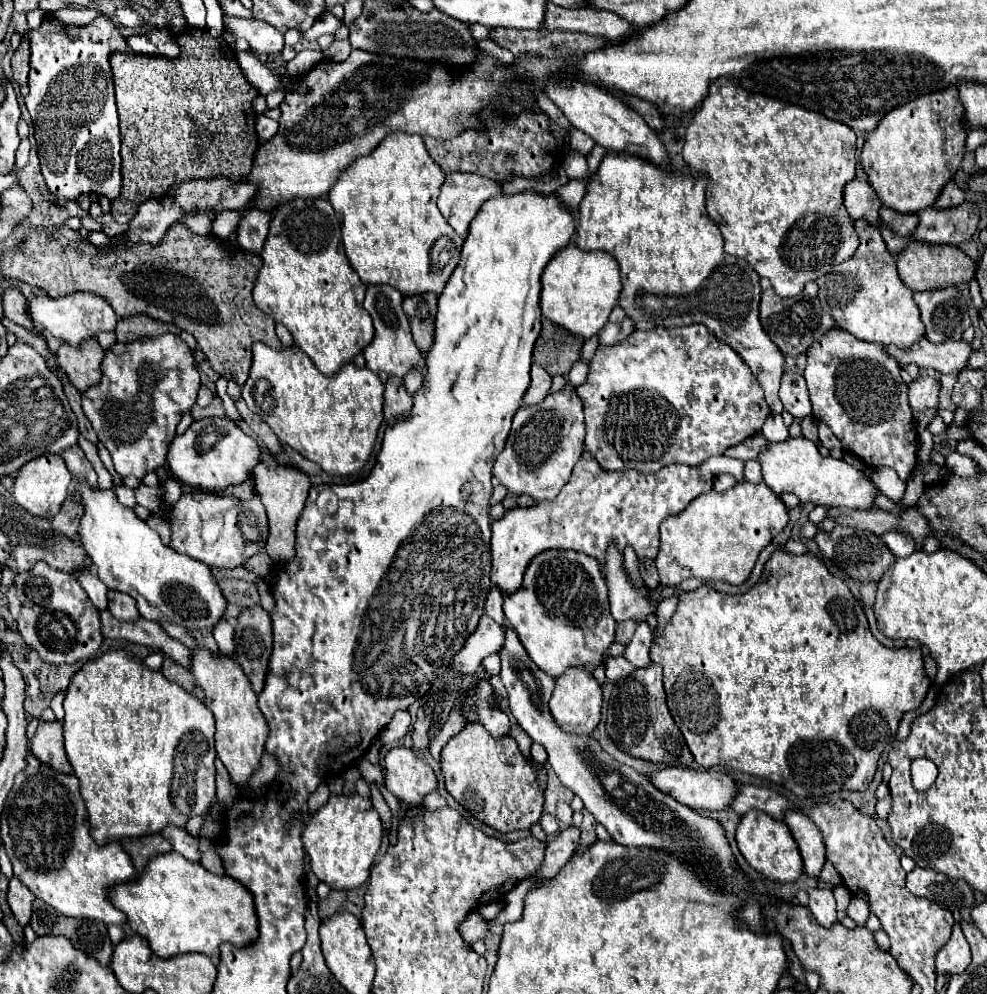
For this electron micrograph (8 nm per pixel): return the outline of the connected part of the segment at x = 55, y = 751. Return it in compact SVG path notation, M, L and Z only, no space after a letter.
M59 721L39 723L35 737L31 739L31 751L41 763L61 773L73 773L73 767L69 765L69 759L65 757L63 727Z

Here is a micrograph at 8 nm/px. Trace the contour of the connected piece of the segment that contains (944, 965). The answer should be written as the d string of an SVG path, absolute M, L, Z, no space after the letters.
M955 925L955 931L949 939L949 943L939 951L937 955L937 973L963 973L969 967L971 961L971 951L969 943L961 931L959 925Z

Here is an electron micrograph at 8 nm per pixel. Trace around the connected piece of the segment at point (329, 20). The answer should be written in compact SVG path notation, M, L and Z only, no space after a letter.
M323 13L323 15L315 21L315 25L313 25L311 29L307 29L305 33L301 33L301 35L303 35L303 39L307 39L307 41L315 41L317 37L321 37L321 35L325 35L325 33L335 33L337 27L339 27L339 19L335 19L335 15L331 15L331 13Z

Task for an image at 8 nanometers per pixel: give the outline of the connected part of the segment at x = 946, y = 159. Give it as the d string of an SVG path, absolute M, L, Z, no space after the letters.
M953 85L953 89L917 97L909 105L899 105L889 111L881 119L881 125L867 133L861 151L863 169L883 205L899 213L919 213L935 203L943 185L959 169L965 155L965 139L963 105Z

